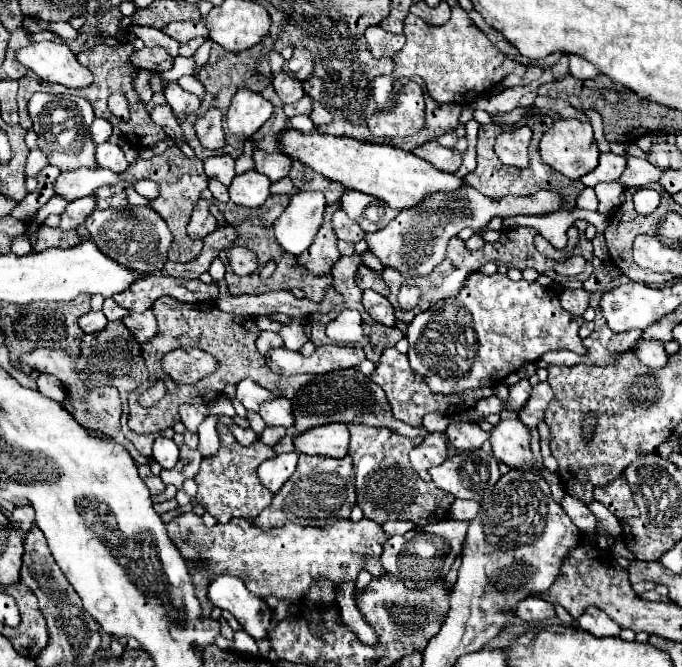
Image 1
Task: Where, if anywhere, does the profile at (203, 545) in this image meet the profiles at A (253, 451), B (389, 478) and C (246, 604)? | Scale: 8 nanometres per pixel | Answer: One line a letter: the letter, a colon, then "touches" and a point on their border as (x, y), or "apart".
A: touches (233, 518)
B: touches (373, 519)
C: touches (237, 577)

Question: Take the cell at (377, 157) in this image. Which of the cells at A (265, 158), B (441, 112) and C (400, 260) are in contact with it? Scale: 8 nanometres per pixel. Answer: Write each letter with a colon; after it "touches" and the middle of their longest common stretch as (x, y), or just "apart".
A: touches (285, 153)
B: touches (401, 148)
C: touches (432, 195)

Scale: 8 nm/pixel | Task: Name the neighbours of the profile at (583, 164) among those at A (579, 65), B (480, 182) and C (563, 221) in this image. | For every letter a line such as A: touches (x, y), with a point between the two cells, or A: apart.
A: apart
B: touches (549, 164)
C: apart

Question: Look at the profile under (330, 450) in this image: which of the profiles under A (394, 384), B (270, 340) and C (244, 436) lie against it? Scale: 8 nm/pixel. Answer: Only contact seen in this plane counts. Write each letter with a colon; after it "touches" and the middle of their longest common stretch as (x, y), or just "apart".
A: apart
B: apart
C: apart

